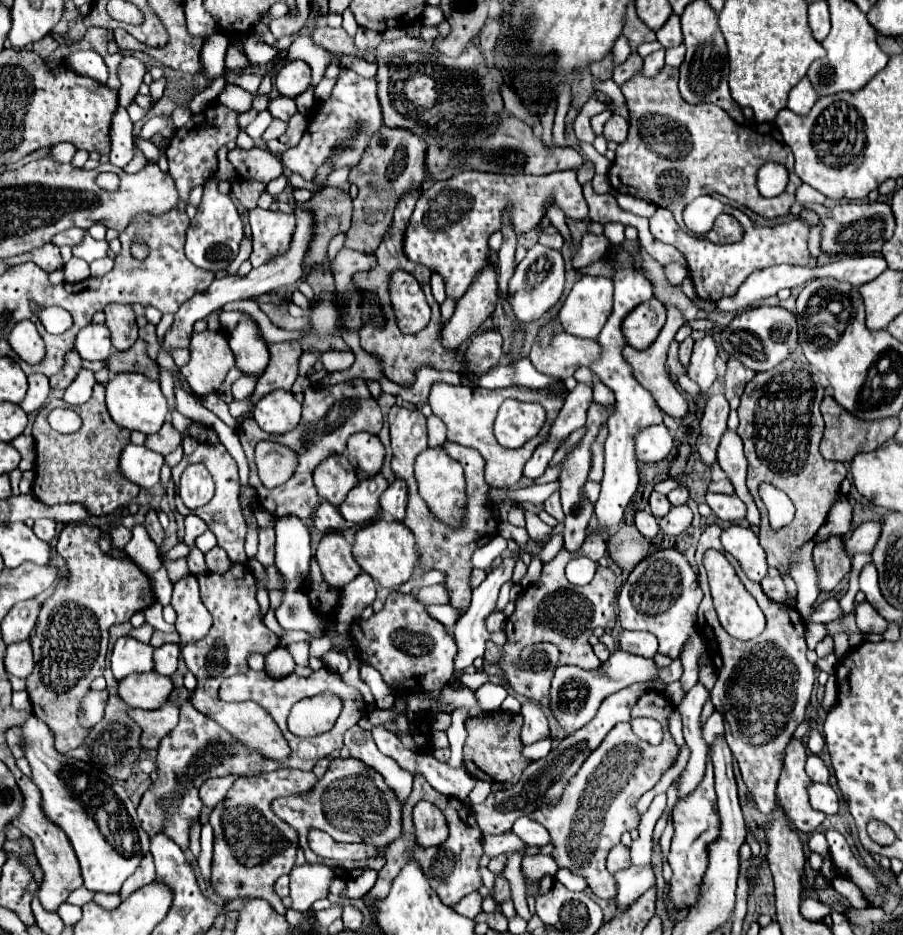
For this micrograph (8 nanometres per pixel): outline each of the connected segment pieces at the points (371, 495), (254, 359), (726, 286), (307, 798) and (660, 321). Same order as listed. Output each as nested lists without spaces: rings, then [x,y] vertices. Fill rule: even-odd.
[[[381,473],[375,475],[375,477],[369,477],[369,479],[361,479],[353,487],[353,491],[349,491],[347,499],[341,503],[341,507],[339,507],[341,515],[347,521],[357,523],[357,525],[363,525],[363,523],[369,523],[369,521],[377,519],[377,515],[379,515],[379,497],[387,487],[389,487],[389,483],[385,481],[385,477]],[[371,481],[377,483],[377,491],[369,491]]]
[[[243,313],[243,319],[229,335],[229,347],[237,359],[237,367],[245,373],[261,375],[269,363],[269,349],[259,337],[257,323]]]
[[[723,205],[727,209],[727,213],[735,215],[741,225],[745,227],[745,237],[739,243],[733,245],[715,245],[707,239],[697,239],[687,235],[683,229],[679,229],[679,225],[673,219],[673,213],[669,209],[659,207],[655,211],[655,215],[649,219],[651,225],[651,233],[655,239],[669,243],[673,247],[677,247],[683,257],[687,259],[689,265],[689,273],[695,285],[695,293],[699,299],[703,301],[719,301],[725,297],[733,297],[737,293],[737,289],[741,287],[741,283],[759,269],[771,267],[771,265],[779,265],[779,263],[789,263],[789,265],[809,265],[809,249],[807,249],[807,239],[809,239],[809,231],[811,225],[807,223],[807,219],[797,217],[791,219],[787,223],[779,223],[775,227],[761,227],[755,225],[741,209],[731,207],[731,205]]]
[[[351,757],[333,759],[327,773],[319,779],[315,789],[311,789],[309,793],[275,799],[273,811],[299,833],[299,845],[301,845],[307,861],[309,863],[321,861],[321,863],[329,865],[337,877],[347,877],[347,873],[357,869],[357,867],[359,869],[379,869],[385,865],[385,861],[383,859],[375,859],[375,861],[371,859],[367,863],[341,863],[341,861],[319,859],[319,855],[315,855],[305,841],[307,831],[311,827],[331,831],[335,841],[345,841],[345,843],[363,841],[365,837],[359,835],[359,829],[365,829],[365,833],[369,829],[369,841],[365,841],[365,843],[371,843],[377,847],[389,845],[393,839],[397,839],[401,835],[401,801],[397,799],[393,789],[383,781],[383,777],[375,769],[367,767],[359,759],[351,759]]]
[[[651,299],[649,303],[637,305],[621,323],[625,341],[635,349],[647,349],[665,325],[665,307]]]

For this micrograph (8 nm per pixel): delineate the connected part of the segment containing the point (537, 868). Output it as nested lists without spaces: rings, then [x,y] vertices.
[[[535,855],[535,857],[523,857],[521,869],[529,879],[541,879],[545,875],[555,875],[557,873],[557,861],[551,855]]]

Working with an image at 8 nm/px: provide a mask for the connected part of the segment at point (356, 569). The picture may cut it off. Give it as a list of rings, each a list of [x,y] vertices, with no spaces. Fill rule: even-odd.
[[[325,533],[319,541],[315,559],[321,567],[323,579],[337,589],[345,587],[361,573],[361,567],[351,555],[351,545],[341,533]]]

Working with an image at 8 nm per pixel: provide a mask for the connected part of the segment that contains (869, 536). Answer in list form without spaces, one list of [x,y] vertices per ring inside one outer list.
[[[865,521],[861,523],[849,539],[845,539],[845,549],[853,557],[859,551],[873,551],[881,537],[881,521]]]

